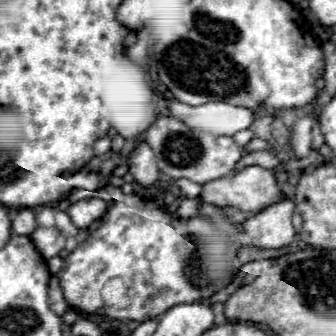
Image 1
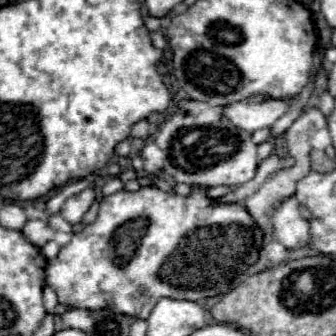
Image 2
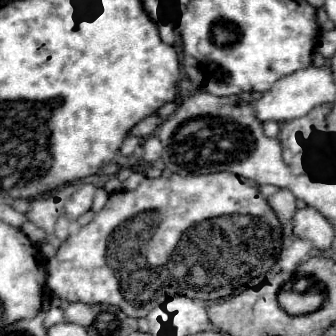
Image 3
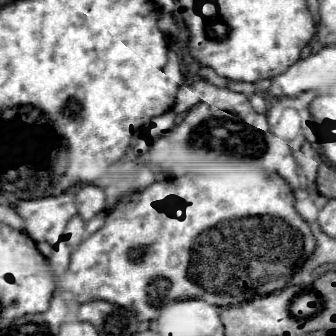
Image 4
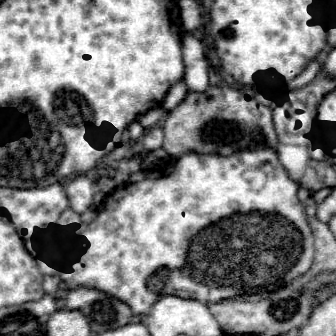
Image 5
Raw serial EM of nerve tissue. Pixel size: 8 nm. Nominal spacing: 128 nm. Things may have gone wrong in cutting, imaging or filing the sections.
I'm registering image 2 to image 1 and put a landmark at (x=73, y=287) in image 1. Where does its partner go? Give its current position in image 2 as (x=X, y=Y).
(x=64, y=282)

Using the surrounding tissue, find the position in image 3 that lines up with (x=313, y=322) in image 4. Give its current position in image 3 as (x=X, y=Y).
(x=303, y=317)

